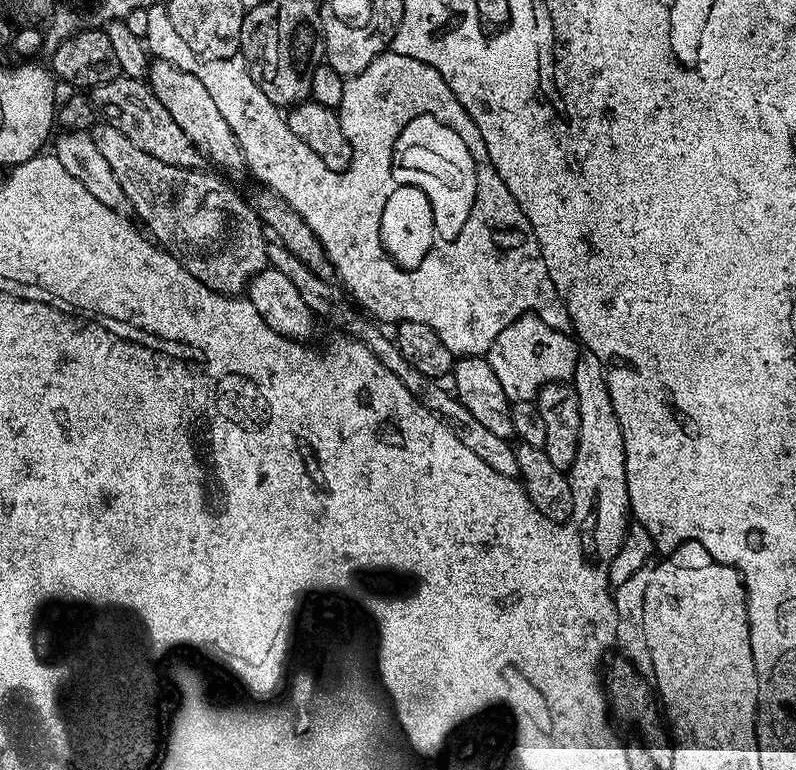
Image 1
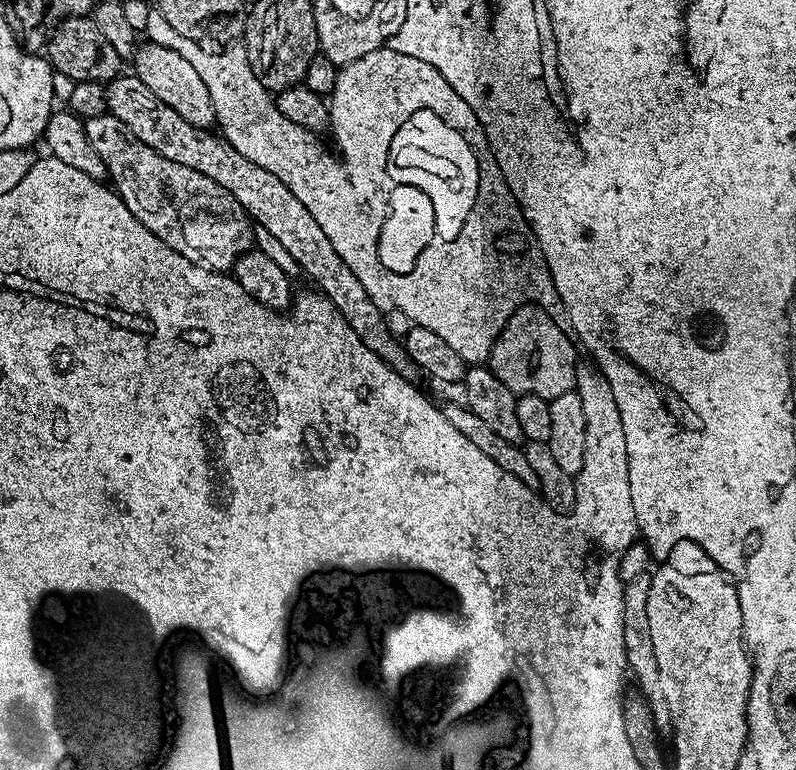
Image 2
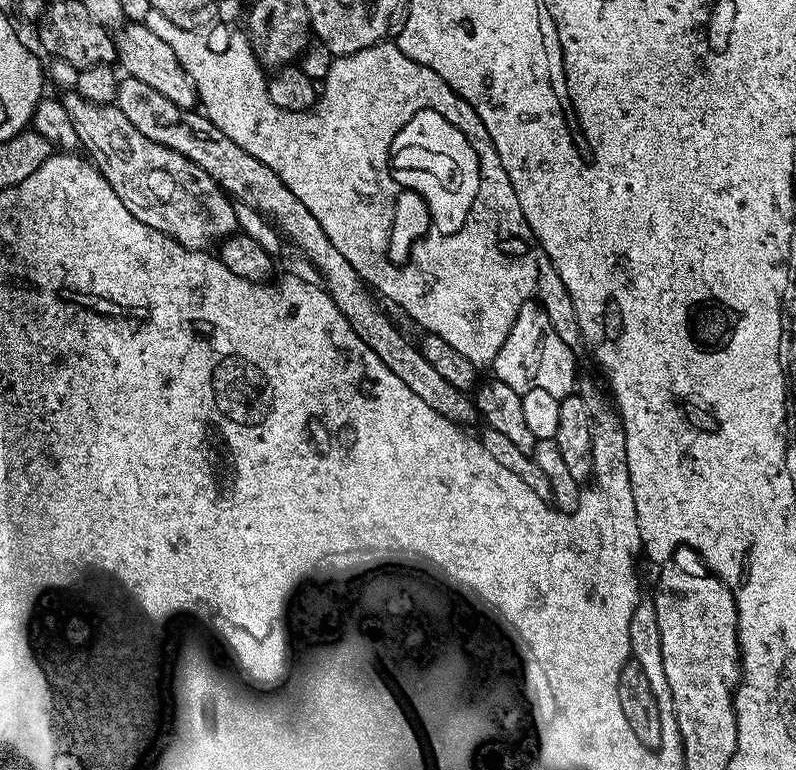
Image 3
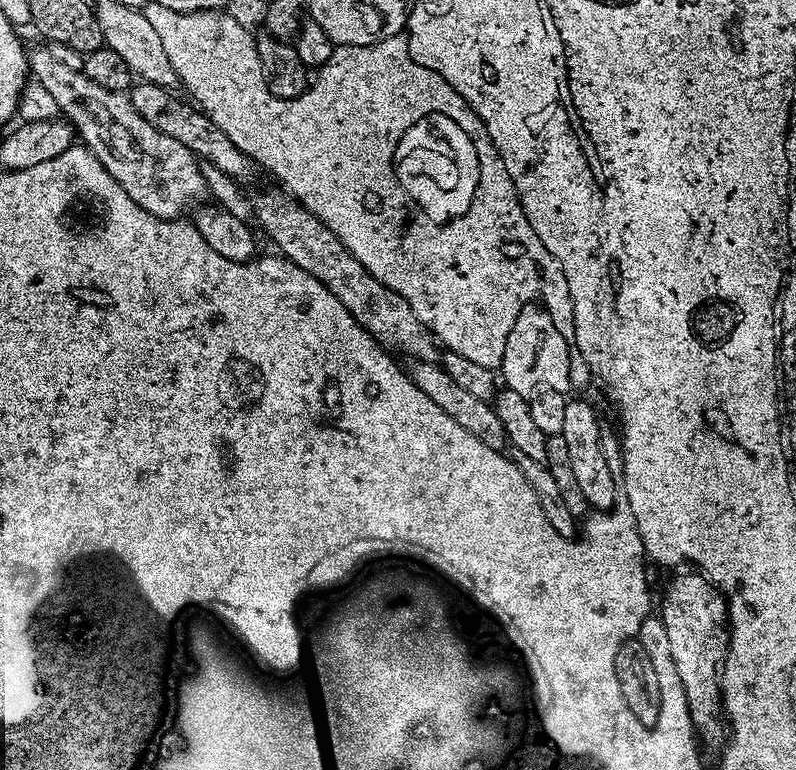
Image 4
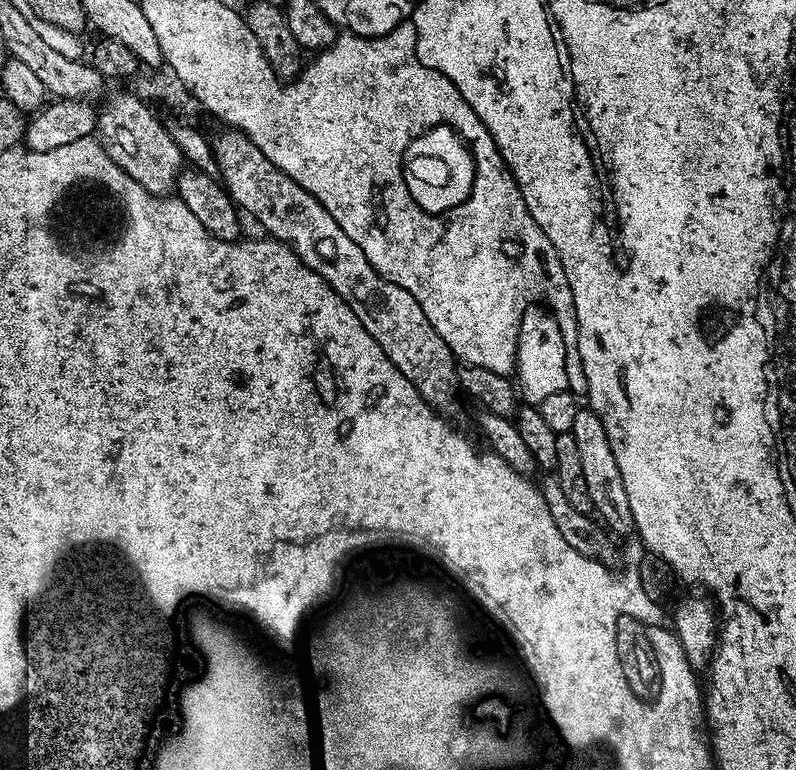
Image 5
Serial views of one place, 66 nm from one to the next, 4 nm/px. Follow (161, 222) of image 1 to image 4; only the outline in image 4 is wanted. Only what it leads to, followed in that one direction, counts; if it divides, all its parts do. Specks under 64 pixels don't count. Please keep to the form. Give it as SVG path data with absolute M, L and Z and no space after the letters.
M36 48L33 52L31 49L27 53L31 79L46 86L54 102L58 102L60 116L68 120L79 139L80 136L84 139L83 147L95 154L133 202L160 220L183 217L188 207L199 205L203 201L200 199L205 199L206 189L200 160L195 154L182 146L178 138L154 130L154 126L134 110L125 93L111 92L90 82L83 70L71 68L48 48Z

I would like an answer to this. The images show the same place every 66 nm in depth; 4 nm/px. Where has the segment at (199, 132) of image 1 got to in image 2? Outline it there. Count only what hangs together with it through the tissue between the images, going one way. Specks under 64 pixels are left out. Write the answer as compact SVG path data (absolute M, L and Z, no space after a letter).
M144 42L137 47L135 56L131 57L131 71L153 94L162 98L170 110L175 110L177 114L182 114L186 122L190 122L196 128L211 129L216 124L216 112L210 102L210 90L206 90L206 82L198 78L198 70L182 58L178 50L170 50L161 44Z

